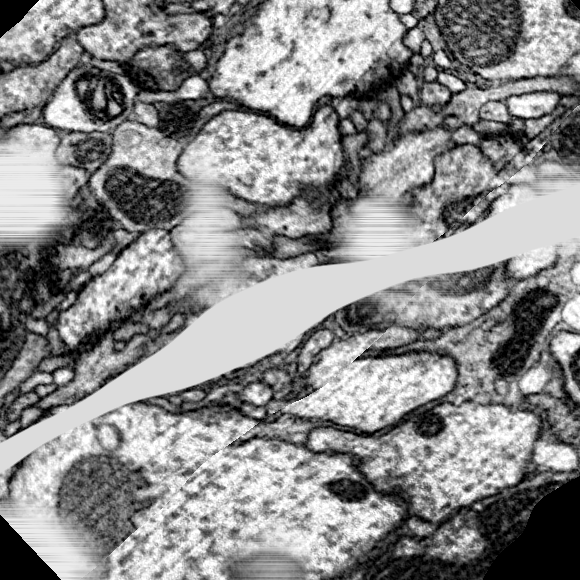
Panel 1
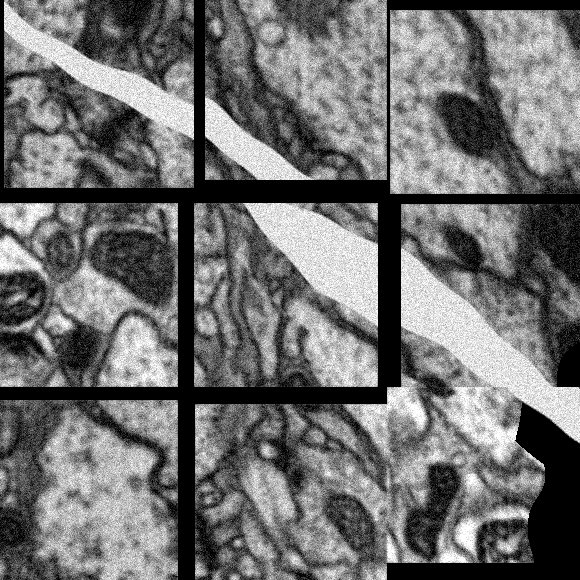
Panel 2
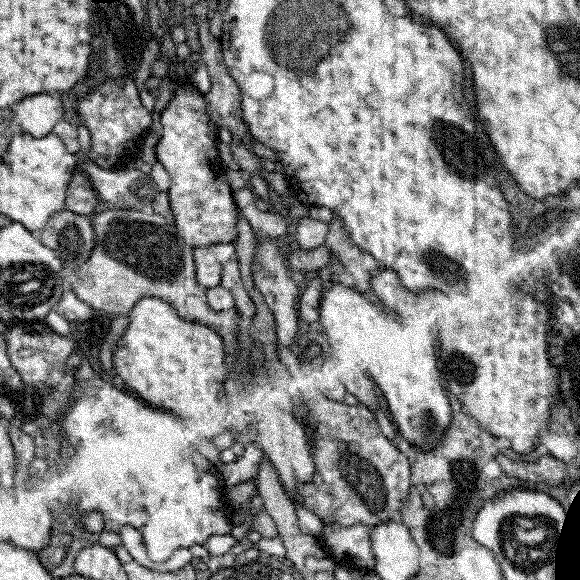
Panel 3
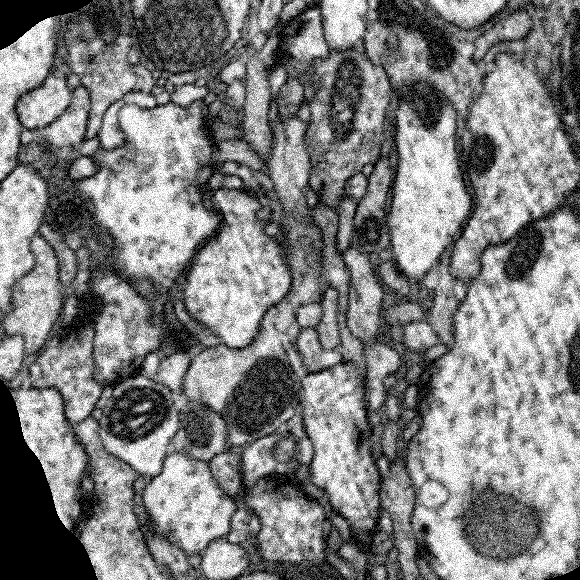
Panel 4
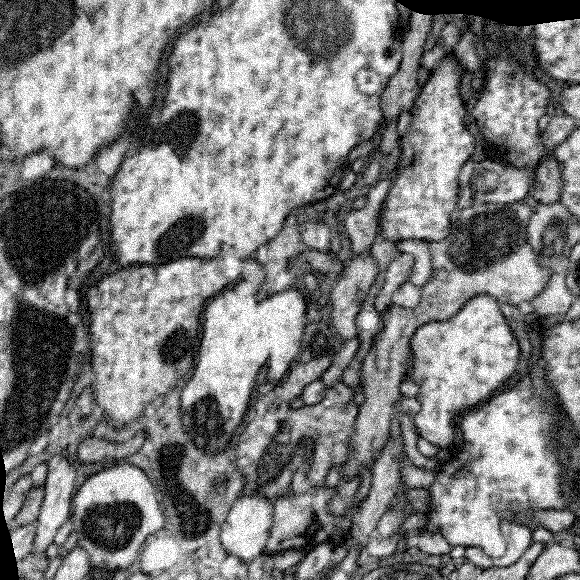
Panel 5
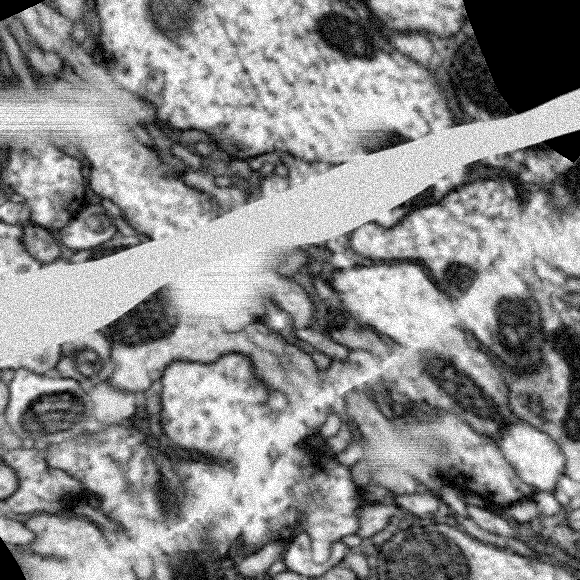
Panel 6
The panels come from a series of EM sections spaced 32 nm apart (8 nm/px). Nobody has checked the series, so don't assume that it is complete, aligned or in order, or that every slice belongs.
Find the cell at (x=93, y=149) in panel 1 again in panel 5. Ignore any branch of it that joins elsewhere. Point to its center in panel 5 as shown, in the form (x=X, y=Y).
(x=552, y=230)

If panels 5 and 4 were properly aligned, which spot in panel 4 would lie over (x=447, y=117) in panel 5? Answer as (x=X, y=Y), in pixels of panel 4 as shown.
(x=345, y=494)

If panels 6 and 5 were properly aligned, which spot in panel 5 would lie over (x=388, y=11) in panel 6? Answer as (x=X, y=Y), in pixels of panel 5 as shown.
(x=119, y=110)

